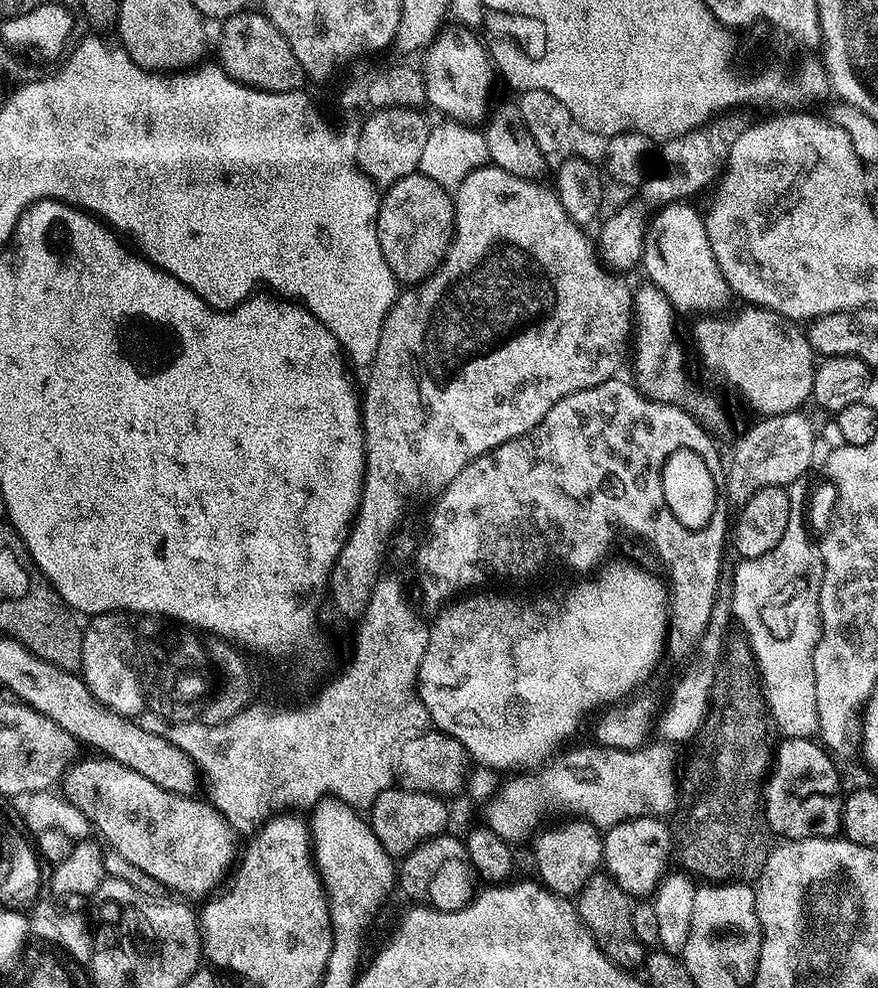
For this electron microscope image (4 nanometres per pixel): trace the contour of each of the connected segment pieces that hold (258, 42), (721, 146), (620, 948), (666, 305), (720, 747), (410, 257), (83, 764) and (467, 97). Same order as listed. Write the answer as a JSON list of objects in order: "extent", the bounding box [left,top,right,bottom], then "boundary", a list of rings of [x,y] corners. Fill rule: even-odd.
[{"extent":[218,10,307,93],"boundary":[[[245,10],[223,21],[222,36],[218,42],[218,62],[223,71],[234,81],[248,88],[262,89],[270,93],[301,91],[307,76],[301,63],[290,50],[286,38],[269,22],[263,13]]]},{"extent":[638,126,729,210],"boundary":[[[701,126],[693,132],[687,132],[673,140],[665,140],[659,145],[660,157],[656,160],[656,169],[653,172],[651,169],[650,175],[638,188],[646,207],[659,210],[667,204],[691,201],[691,196],[698,195],[708,183],[711,185],[719,177],[728,162],[729,141],[720,140],[724,136],[722,129],[709,128]]]},{"extent":[575,874,646,970],"boundary":[[[607,874],[592,876],[582,886],[582,890],[575,897],[576,913],[586,926],[586,930],[594,938],[596,945],[602,950],[602,954],[611,964],[616,964],[625,970],[636,970],[644,963],[646,947],[635,937],[634,927],[631,921],[633,897],[627,896]]]},{"extent":[632,282,690,404],"boundary":[[[644,282],[633,291],[634,331],[632,334],[632,355],[634,354],[633,381],[641,393],[663,404],[686,403],[690,386],[688,372],[682,363],[683,348],[676,334],[675,308],[669,299],[651,282]]]},{"extent":[670,639,774,882],"boundary":[[[729,639],[720,657],[709,691],[708,712],[691,741],[692,753],[688,761],[685,764],[683,761],[678,776],[678,803],[670,816],[675,859],[680,859],[685,873],[704,882],[755,881],[770,851],[770,829],[764,816],[764,785],[774,763],[774,725],[756,656],[747,639],[739,639]]]},{"extent":[376,174,456,286],"boundary":[[[413,174],[386,188],[380,197],[376,224],[382,258],[404,286],[415,286],[428,279],[448,253],[456,226],[456,205],[449,189],[431,175]]]},{"extent":[62,759,238,901],"boundary":[[[95,759],[80,760],[65,774],[64,782],[62,778],[63,797],[81,817],[84,815],[86,819],[96,823],[97,830],[108,839],[109,846],[126,863],[136,864],[138,871],[145,872],[150,879],[157,880],[160,884],[165,884],[172,891],[169,893],[189,901],[196,900],[199,896],[207,897],[213,891],[211,888],[224,875],[229,875],[238,856],[238,834],[232,829],[228,819],[207,799],[196,800],[195,795],[179,796],[170,790],[162,790],[162,786],[154,786],[150,778],[142,778],[138,770],[130,770],[116,760]]]},{"extent":[423,27,494,126],"boundary":[[[441,27],[423,53],[424,94],[427,103],[432,103],[444,115],[441,117],[458,124],[476,126],[487,117],[493,103],[494,65],[485,41],[473,29],[455,27]]]}]

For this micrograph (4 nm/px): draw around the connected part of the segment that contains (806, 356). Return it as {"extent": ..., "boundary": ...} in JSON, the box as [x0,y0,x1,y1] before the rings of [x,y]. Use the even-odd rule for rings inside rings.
{"extent":[696,306,818,417],"boundary":[[[744,306],[733,320],[724,318],[700,318],[696,324],[696,346],[705,362],[717,368],[730,383],[734,384],[748,399],[752,408],[757,408],[765,417],[784,415],[803,409],[804,403],[812,400],[812,387],[818,357],[808,341],[807,331],[797,321],[788,320],[769,308]]]}

